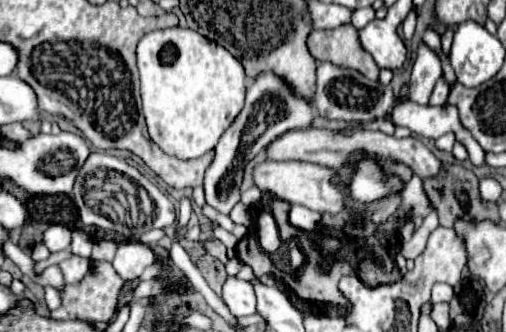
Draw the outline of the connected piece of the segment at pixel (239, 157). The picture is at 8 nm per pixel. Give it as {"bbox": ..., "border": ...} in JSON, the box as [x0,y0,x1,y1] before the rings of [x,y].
{"bbox":[204,71,314,213],"border":[[[266,71],[260,73],[256,79],[252,79],[246,87],[246,101],[234,123],[224,131],[216,145],[216,157],[214,163],[208,167],[204,177],[204,191],[206,191],[206,203],[216,207],[220,213],[230,213],[230,209],[240,201],[240,183],[244,167],[254,155],[270,143],[270,139],[276,139],[278,135],[290,131],[290,129],[304,129],[310,127],[314,121],[314,109],[312,103],[306,97],[298,97],[290,85],[280,79],[276,73]]]}

